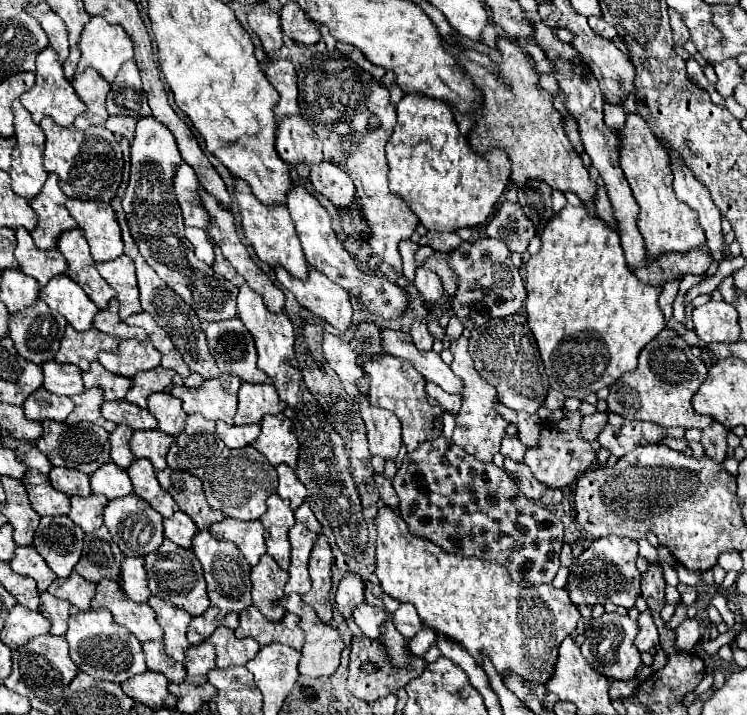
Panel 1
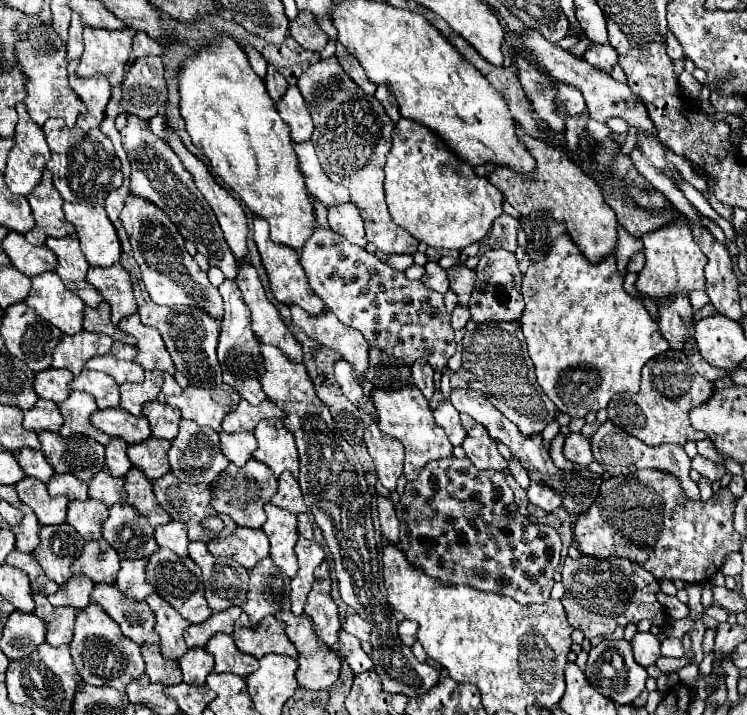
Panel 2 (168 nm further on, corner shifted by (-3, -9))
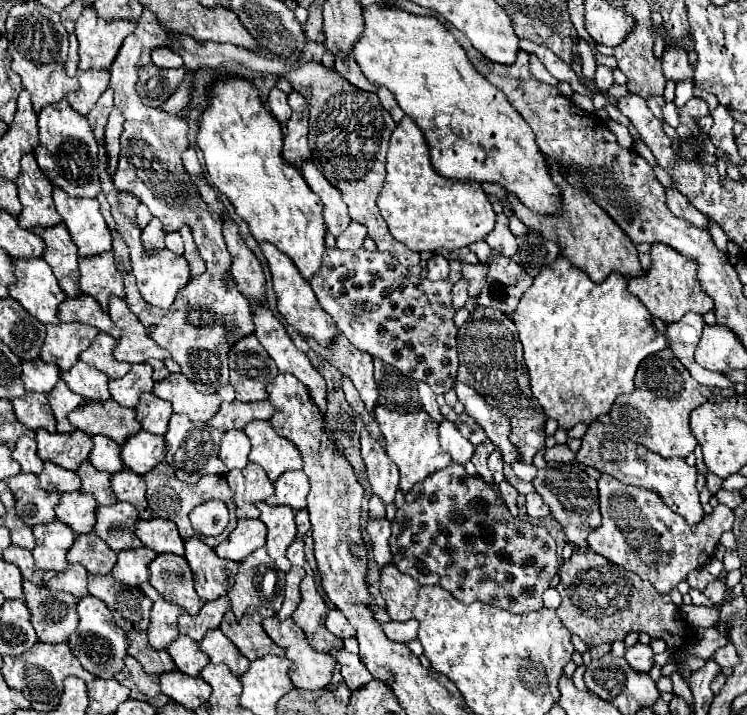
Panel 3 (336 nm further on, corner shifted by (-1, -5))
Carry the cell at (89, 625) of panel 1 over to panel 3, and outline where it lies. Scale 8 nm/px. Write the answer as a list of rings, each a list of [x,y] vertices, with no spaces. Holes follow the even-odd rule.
[[[85,596],[83,600],[79,600],[77,614],[79,614],[79,626],[69,636],[69,648],[71,648],[73,656],[95,678],[115,678],[115,674],[125,668],[125,658],[129,654],[127,652],[127,648],[129,648],[127,634],[113,622],[105,602],[97,600],[95,596]]]

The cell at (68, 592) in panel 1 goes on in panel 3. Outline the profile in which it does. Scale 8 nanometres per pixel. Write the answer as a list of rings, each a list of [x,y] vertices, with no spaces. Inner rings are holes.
[[[71,564],[67,566],[65,572],[55,574],[45,586],[49,586],[49,590],[55,592],[69,592],[75,598],[85,598],[87,592],[87,570],[81,564]]]

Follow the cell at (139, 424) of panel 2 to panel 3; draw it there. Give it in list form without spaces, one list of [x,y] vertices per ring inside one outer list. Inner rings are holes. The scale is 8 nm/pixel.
[[[113,400],[105,402],[85,402],[77,410],[69,414],[69,422],[83,430],[85,434],[103,434],[111,440],[115,440],[119,446],[133,434],[141,430],[135,410],[123,408],[121,404]]]

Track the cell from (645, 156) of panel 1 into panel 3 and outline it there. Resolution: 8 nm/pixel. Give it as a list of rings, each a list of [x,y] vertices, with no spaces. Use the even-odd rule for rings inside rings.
[[[661,242],[651,244],[651,268],[639,278],[629,278],[629,292],[663,322],[675,322],[689,310],[705,314],[713,308],[711,296],[701,290],[701,282],[697,280],[697,262]]]

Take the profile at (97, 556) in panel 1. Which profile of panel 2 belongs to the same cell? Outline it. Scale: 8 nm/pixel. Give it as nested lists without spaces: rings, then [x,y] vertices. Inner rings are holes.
[[[103,538],[85,542],[83,554],[73,562],[73,574],[87,574],[93,582],[113,584],[119,572],[119,554]]]

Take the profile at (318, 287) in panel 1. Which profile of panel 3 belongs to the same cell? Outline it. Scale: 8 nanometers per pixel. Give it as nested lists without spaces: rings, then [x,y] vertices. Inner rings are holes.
[[[343,334],[333,338],[329,346],[321,346],[319,342],[313,342],[313,338],[307,338],[307,344],[327,362],[331,362],[337,370],[341,370],[343,376],[349,376],[353,380],[367,410],[373,412],[373,408],[377,406],[377,386],[373,380],[371,354],[363,354],[361,350],[357,350],[351,342],[347,342]]]

